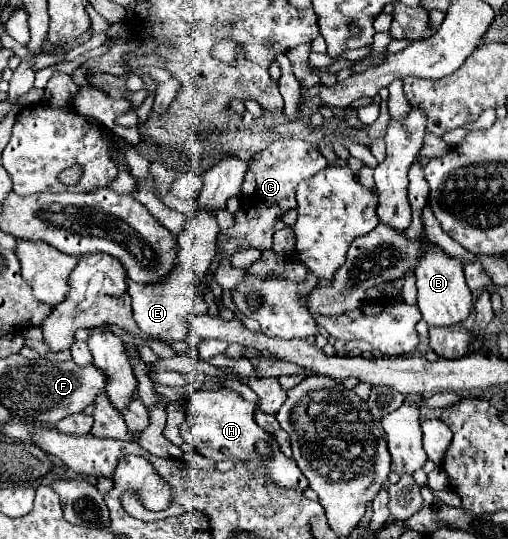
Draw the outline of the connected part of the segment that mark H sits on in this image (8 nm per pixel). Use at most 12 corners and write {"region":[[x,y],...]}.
{"region":[[196,390],[182,438],[202,456],[260,464],[254,444],[274,436],[240,394]]}

